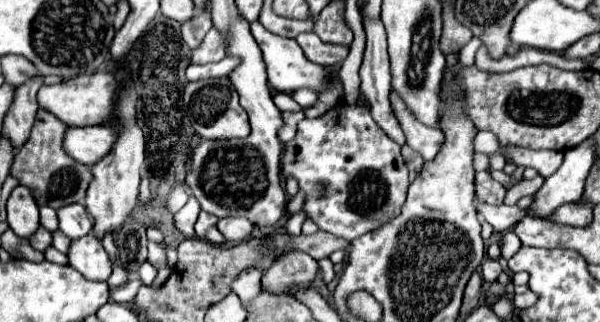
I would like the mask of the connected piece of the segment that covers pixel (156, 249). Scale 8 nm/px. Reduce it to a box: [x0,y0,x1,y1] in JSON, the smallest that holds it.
[149,242,169,270]

